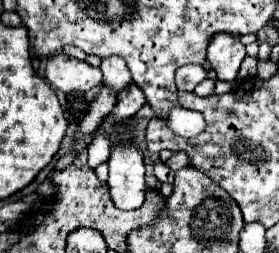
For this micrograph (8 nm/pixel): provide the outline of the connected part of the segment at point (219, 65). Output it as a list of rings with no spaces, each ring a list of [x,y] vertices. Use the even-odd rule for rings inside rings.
[[[229,33],[215,35],[207,47],[207,61],[211,63],[215,77],[219,81],[235,81],[243,59],[245,59],[245,45]]]

